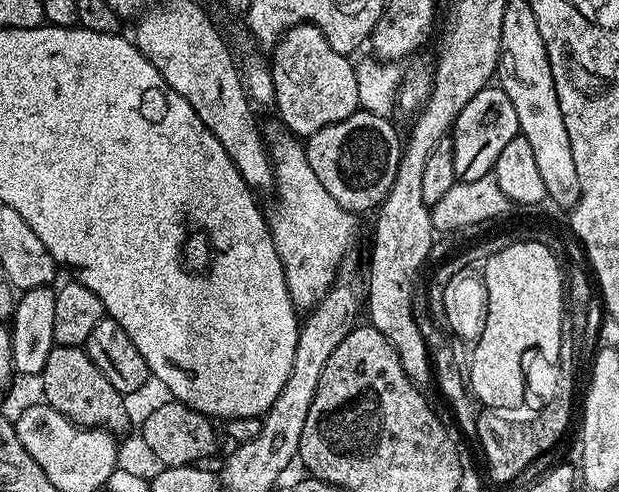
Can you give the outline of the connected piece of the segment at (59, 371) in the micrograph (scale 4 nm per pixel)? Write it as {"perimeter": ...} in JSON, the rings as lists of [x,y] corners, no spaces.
{"perimeter":[[[55,345],[48,352],[48,364],[44,364],[41,376],[44,382],[45,403],[71,419],[78,426],[98,427],[121,436],[132,426],[127,399],[104,376],[80,346]]]}

